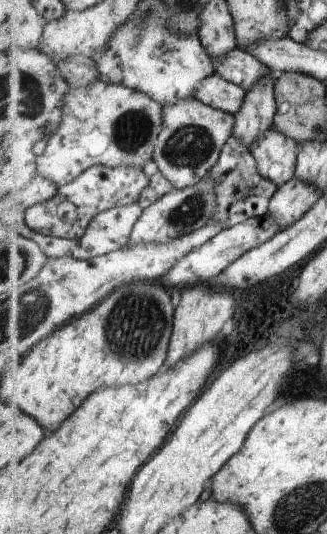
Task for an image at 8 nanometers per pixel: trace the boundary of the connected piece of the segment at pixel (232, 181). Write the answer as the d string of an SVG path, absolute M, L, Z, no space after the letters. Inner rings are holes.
M233 135L224 145L220 158L207 176L211 176L216 181L214 188L218 195L218 206L212 221L221 222L225 228L233 227L238 223L247 221L249 218L267 214L270 208L270 201L279 189L275 182L267 180L266 177L261 175L252 151ZM259 183L261 183L261 189L259 189ZM241 193L243 193L243 201L249 201L251 195L259 195L261 201L257 201L257 207L243 207L241 211L229 207L229 205L233 205L237 195L241 195Z

